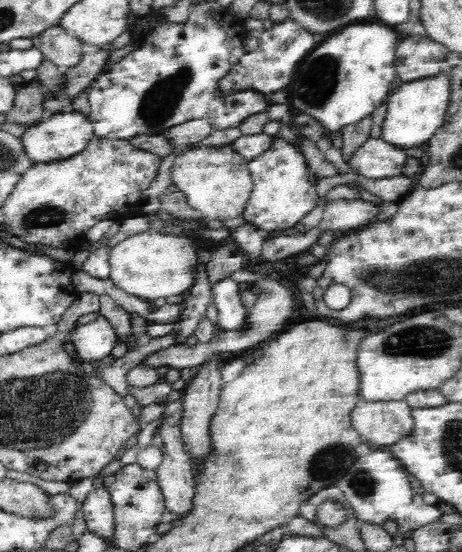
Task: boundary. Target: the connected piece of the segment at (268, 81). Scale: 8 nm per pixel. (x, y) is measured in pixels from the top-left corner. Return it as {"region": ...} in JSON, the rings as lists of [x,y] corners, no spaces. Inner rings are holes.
{"region":[[[286,20],[284,24],[259,32],[258,38],[259,44],[256,49],[247,52],[238,64],[230,68],[226,76],[216,82],[218,98],[229,98],[232,94],[247,90],[256,91],[265,96],[286,90],[292,83],[299,65],[319,43],[317,38],[297,26],[293,20]]]}

